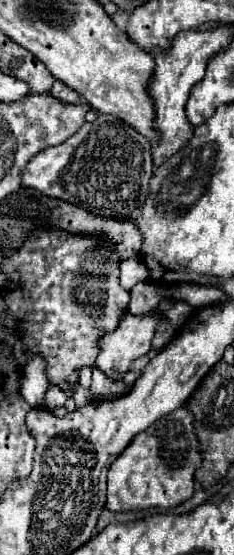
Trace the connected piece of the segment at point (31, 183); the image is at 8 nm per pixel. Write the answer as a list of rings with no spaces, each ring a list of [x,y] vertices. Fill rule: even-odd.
[[[100,113],[92,123],[84,123],[68,141],[36,153],[22,171],[22,185],[64,199],[98,217],[134,221],[140,217],[140,209],[148,197],[152,173],[150,141],[118,117]]]

